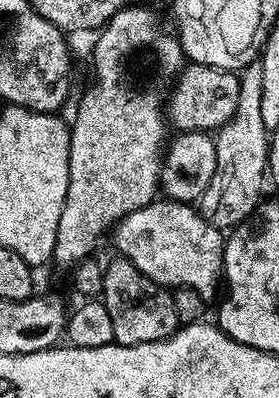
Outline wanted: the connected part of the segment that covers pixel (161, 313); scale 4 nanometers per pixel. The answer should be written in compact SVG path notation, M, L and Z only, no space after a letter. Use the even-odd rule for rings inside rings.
M113 258L113 261L105 264L101 296L105 301L107 311L111 314L115 341L123 346L166 340L179 327L175 318L172 291L147 278L147 274L135 270L133 263L127 259Z

